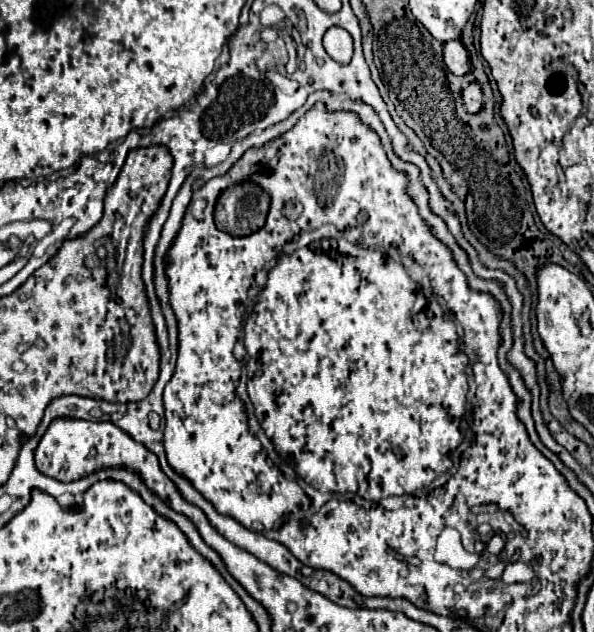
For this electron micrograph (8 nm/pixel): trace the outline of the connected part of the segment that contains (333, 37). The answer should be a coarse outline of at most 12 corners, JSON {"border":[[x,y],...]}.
{"border":[[331,27],[323,45],[331,59],[347,65],[353,39],[345,29]]}

